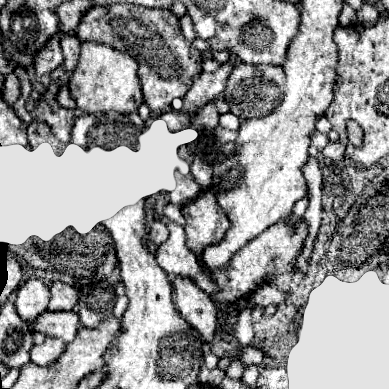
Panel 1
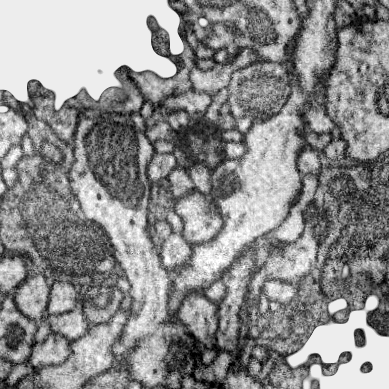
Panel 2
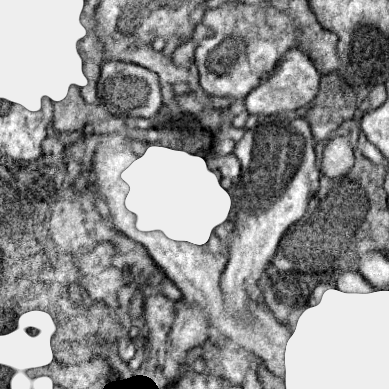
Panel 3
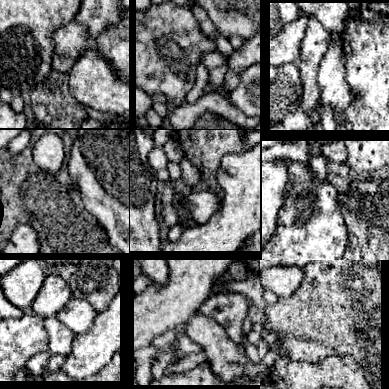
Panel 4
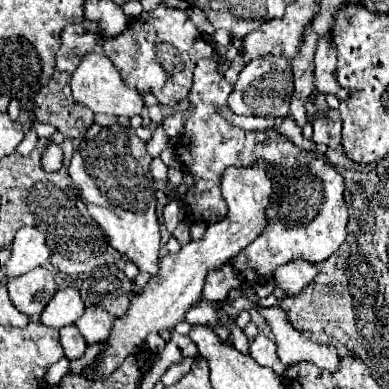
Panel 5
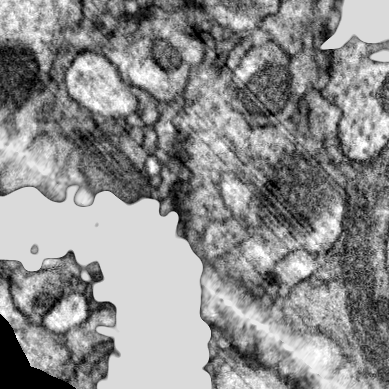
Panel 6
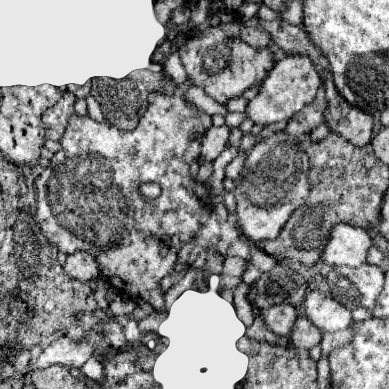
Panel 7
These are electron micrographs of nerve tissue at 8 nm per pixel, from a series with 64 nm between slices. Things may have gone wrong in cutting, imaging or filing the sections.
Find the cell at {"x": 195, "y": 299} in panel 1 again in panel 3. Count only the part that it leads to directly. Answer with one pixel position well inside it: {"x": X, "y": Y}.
{"x": 189, "y": 327}

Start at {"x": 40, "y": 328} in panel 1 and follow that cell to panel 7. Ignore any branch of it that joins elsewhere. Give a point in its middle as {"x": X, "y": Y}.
{"x": 279, "y": 320}

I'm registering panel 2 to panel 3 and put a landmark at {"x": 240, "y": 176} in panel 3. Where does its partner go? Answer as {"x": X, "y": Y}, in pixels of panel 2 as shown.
{"x": 148, "y": 176}

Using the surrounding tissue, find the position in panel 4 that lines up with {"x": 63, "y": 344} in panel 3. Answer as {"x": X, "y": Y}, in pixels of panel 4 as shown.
{"x": 316, "y": 344}

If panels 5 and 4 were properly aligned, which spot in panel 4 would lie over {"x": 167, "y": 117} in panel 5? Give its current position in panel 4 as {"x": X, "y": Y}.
{"x": 173, "y": 116}

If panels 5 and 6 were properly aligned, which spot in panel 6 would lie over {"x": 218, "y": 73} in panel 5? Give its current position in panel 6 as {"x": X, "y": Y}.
{"x": 214, "y": 70}

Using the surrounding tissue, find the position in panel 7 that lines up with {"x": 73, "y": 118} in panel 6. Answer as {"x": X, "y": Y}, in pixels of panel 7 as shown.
{"x": 311, "y": 121}

